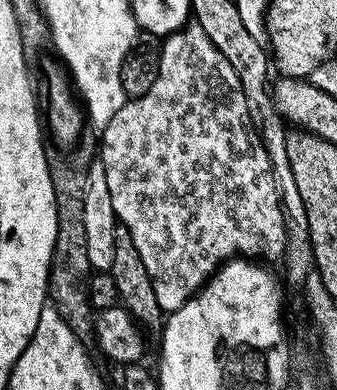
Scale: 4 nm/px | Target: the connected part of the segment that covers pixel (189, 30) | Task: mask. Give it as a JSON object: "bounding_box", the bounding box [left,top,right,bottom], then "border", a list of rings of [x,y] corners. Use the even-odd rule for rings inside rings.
{"bounding_box":[100,22,286,314],"border":[[[197,22],[187,23],[186,27],[161,41],[158,77],[156,82],[152,82],[152,90],[148,90],[148,94],[143,96],[127,99],[123,108],[113,115],[105,128],[101,129],[100,136],[102,136],[100,162],[104,166],[104,178],[108,178],[108,191],[112,193],[112,210],[116,210],[119,225],[127,228],[132,234],[132,242],[136,242],[136,250],[140,250],[144,266],[148,266],[148,278],[152,278],[152,290],[156,290],[156,302],[160,302],[163,313],[169,314],[180,310],[180,306],[191,300],[211,275],[228,260],[257,258],[262,262],[270,262],[266,260],[281,261],[285,257],[286,219],[278,199],[276,178],[262,140],[258,137],[258,130],[254,127],[254,121],[250,119],[248,102],[244,98],[240,78],[236,70],[232,70],[232,62],[228,62],[228,58],[224,58],[224,54],[216,50],[212,38],[204,34],[204,30]]]}

